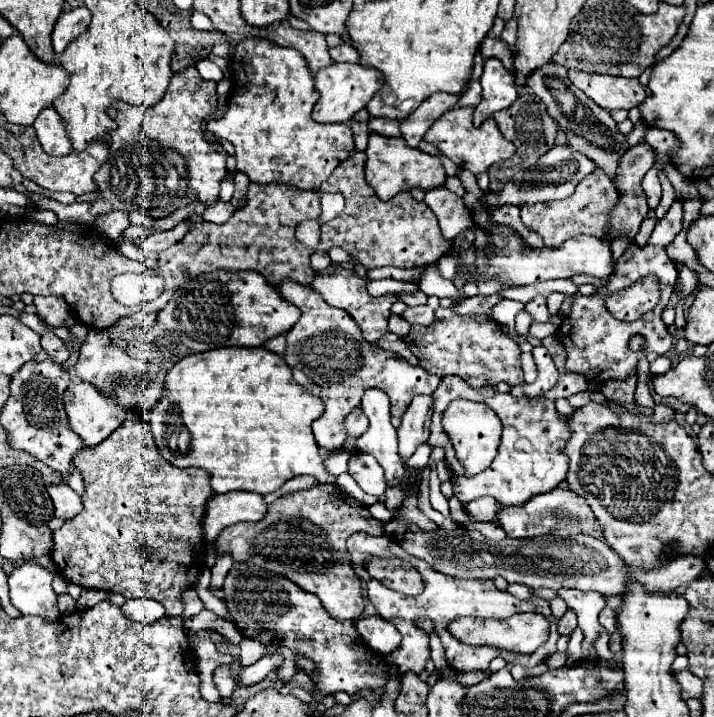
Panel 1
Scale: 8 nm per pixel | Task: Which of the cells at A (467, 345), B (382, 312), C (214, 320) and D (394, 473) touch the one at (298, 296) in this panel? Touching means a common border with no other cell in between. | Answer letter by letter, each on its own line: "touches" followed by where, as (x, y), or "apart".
A: touches (429, 371)
B: touches (344, 311)
C: touches (292, 305)
D: touches (384, 393)

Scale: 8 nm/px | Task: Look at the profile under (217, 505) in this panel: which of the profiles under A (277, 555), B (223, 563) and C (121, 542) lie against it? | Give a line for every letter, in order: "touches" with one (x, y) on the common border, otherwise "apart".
A: touches (244, 521)
B: apart
C: touches (203, 519)

